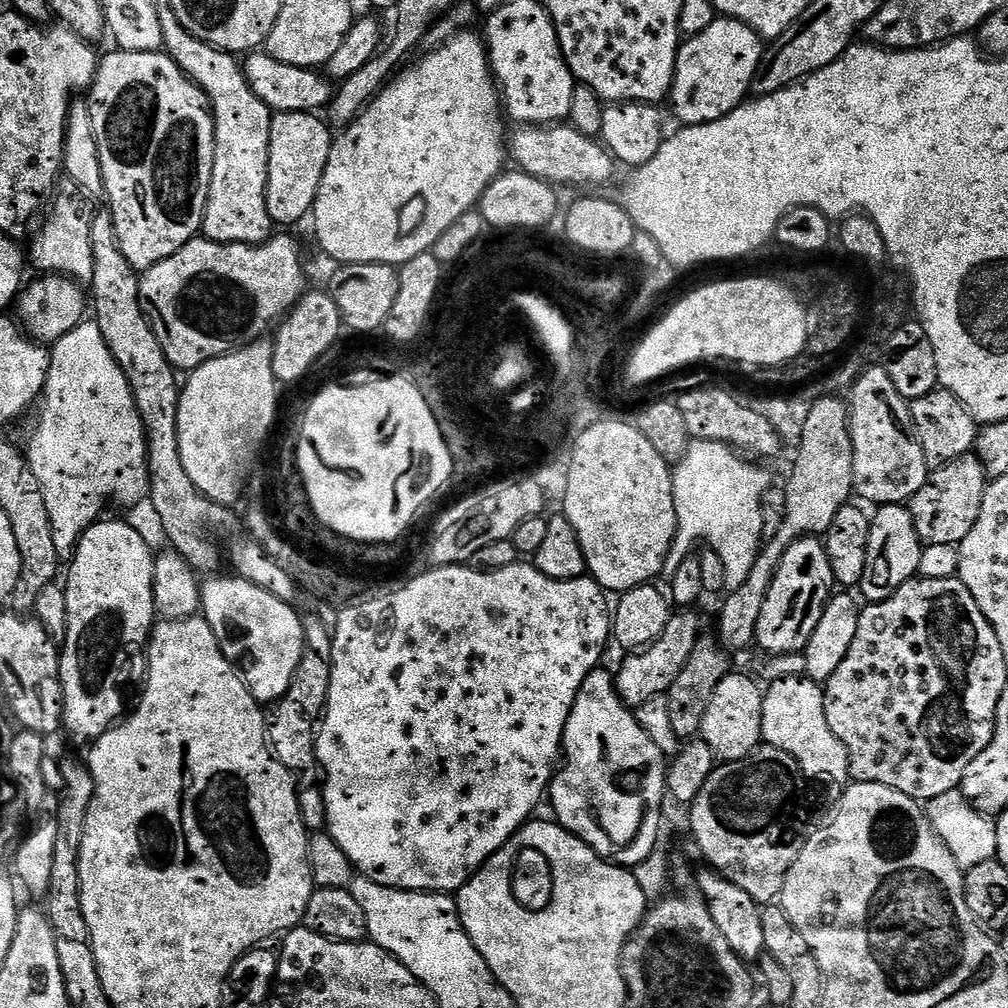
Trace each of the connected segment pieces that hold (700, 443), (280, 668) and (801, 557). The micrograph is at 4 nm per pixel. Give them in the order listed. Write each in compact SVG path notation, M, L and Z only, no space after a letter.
M692 440L682 459L675 461L672 473L672 493L676 503L676 538L672 541L668 556L664 559L662 573L665 581L672 581L674 570L682 561L689 559L692 547L699 540L707 547L713 548L722 558L722 566L726 566L729 585L735 586L744 581L744 576L750 574L750 566L754 554L762 547L762 506L764 492L770 487L768 476L760 468L755 468L751 459L745 458L735 448L727 444L710 442L709 440Z
M236 574L220 575L213 575L203 581L200 589L202 615L210 626L210 630L214 630L214 638L218 638L218 646L222 650L222 654L240 673L241 682L250 690L250 694L255 698L257 704L271 706L284 697L286 690L290 690L294 670L298 670L298 662L302 662L304 620L295 612L296 608L293 605L280 601L274 594L264 590L262 586L251 584L250 581L241 579Z
M804 536L785 550L782 562L770 582L770 590L766 594L766 602L762 602L762 614L758 614L755 647L769 652L772 656L788 656L791 652L803 653L810 642L810 634L814 634L814 626L818 626L818 618L822 618L822 610L834 595L836 579L830 570L830 558L826 558L823 539L815 536Z

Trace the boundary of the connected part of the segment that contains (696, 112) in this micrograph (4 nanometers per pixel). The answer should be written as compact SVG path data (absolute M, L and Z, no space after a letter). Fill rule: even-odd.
M717 18L702 34L689 36L680 45L680 53L676 56L676 73L672 79L670 105L676 111L681 125L705 124L714 122L726 114L730 114L739 104L745 103L746 97L752 92L752 79L760 65L760 59L766 51L760 36L737 20Z

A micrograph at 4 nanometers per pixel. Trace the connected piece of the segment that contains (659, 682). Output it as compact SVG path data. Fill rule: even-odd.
M692 610L677 611L664 633L653 644L625 655L628 657L625 658L620 673L615 673L614 679L616 692L629 708L634 710L642 706L642 702L650 702L650 698L663 696L668 693L670 686L674 686L674 678L682 674L682 666L686 666L690 654L694 654L694 646L702 635L700 620L694 613Z

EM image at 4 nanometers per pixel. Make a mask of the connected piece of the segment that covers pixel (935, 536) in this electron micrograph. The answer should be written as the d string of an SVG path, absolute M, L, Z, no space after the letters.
M975 454L963 456L929 471L928 480L922 486L922 490L918 490L918 494L914 494L906 504L921 545L959 546L966 534L974 530L974 522L978 522L984 491L989 483L990 477Z

